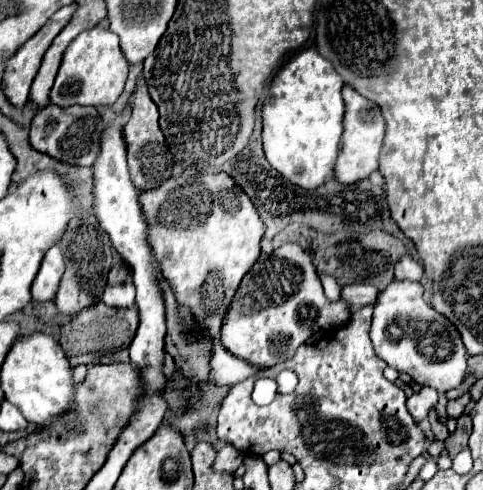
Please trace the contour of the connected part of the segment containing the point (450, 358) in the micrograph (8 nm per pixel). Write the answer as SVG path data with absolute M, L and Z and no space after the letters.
M393 280L375 302L371 342L375 354L399 372L405 372L413 382L431 386L437 392L457 388L465 378L467 350L463 348L457 328L423 298L423 284L411 280Z

